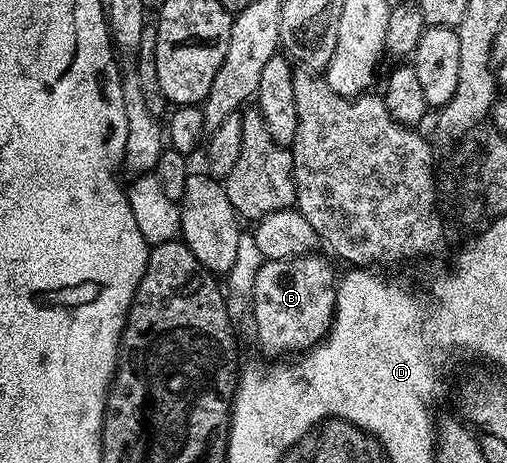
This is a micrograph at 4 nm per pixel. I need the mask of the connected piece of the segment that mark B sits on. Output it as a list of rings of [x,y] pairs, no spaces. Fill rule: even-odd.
[[[295,256],[279,262],[263,261],[256,272],[252,291],[254,326],[258,329],[258,342],[264,353],[290,356],[295,352],[306,352],[330,333],[336,274],[334,278],[333,268],[318,257]]]

